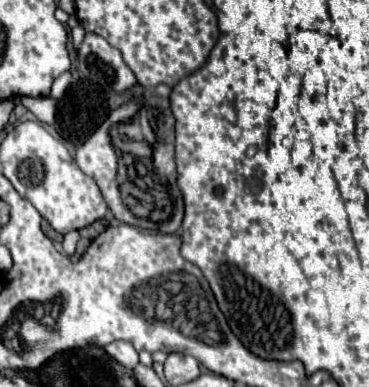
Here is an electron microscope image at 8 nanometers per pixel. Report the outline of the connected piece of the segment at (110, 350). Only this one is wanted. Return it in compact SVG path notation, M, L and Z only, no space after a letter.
M113 341L113 343L105 345L105 353L109 357L113 357L117 363L121 363L123 367L127 367L127 369L135 369L135 365L139 363L137 351L127 341Z

